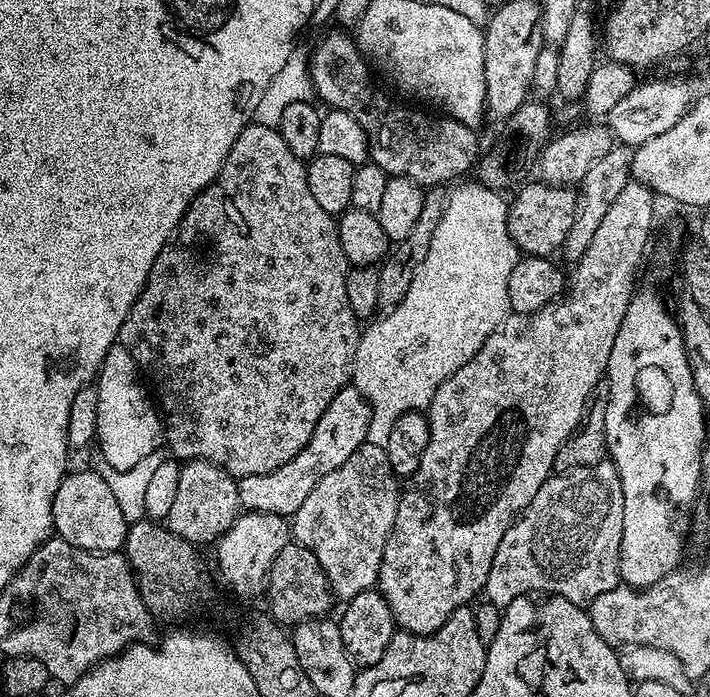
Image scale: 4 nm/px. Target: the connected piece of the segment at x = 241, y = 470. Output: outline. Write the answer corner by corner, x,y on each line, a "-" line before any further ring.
255,122
248,124
242,134
238,134
234,146
230,146
230,154
226,154
226,162
216,181
193,198
192,205
176,229
176,235
158,254
140,297
134,302
126,322
122,322
118,343
132,355
137,369
154,393
162,413
163,443
166,448
168,444
173,452
171,455
177,461
204,460
237,478
250,474
270,474
290,462
290,458
307,446
316,423
322,418
326,406
330,406
334,394
349,387
352,363
356,361
356,347
362,335
354,310
350,310
350,298
346,298
346,278
350,265
342,250
337,217
326,214
326,210
318,206
314,194
310,194
307,173
305,161
290,154
290,146
282,142
276,128
267,128

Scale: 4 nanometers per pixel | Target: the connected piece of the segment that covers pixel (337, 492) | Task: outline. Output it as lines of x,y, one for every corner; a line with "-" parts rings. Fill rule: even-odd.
366,442
338,470
330,470
290,517
291,539
312,551
332,587
333,597
341,596
346,602
379,581
382,554
402,491
396,483
398,477
390,466
387,447

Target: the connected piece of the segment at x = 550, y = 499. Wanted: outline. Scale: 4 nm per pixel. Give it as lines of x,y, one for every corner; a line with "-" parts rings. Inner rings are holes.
605,458
593,468
577,468
567,474
549,476
542,490
534,494
528,507
513,520
502,542
498,542
498,550
494,554
483,591
487,603
496,604
503,610
510,602
529,594
551,594
581,606
591,605
594,598
606,594
606,590
614,590
621,583
623,517
622,482
611,459

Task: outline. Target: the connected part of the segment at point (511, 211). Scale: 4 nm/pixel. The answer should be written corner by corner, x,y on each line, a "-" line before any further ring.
525,183
515,193
517,196
511,197
508,205
508,233
524,256
551,257
555,248
556,251
563,249
566,234
570,234
570,226
576,217
578,196
572,188
554,188
551,184
535,183

